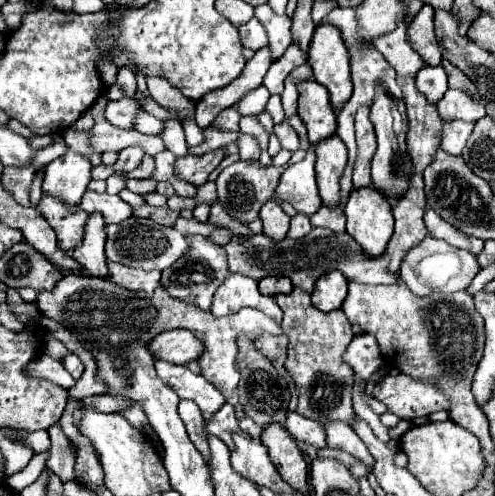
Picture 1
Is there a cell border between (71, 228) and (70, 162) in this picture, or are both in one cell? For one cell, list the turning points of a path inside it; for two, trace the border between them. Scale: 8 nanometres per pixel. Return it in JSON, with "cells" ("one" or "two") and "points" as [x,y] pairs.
{"cells":"two","points":[[44,194],[54,195],[60,197],[61,199],[64,199],[65,203],[70,204],[70,208],[72,208],[72,210],[77,210],[78,208]]}

